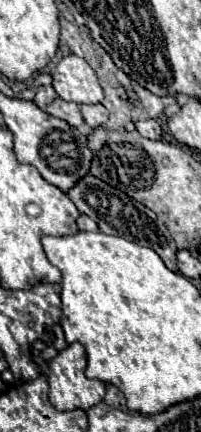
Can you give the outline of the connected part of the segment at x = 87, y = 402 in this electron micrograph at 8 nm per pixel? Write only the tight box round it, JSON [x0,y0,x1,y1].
[48,343,106,411]

